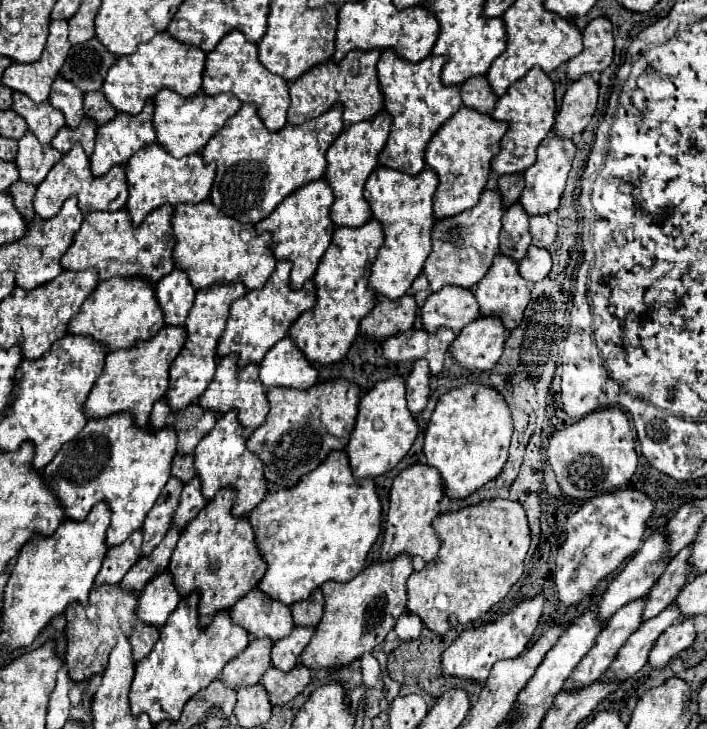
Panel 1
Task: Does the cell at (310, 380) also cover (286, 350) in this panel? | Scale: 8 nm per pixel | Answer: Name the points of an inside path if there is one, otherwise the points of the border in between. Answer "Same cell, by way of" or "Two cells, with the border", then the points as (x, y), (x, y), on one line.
Same cell, by way of (286, 368)

